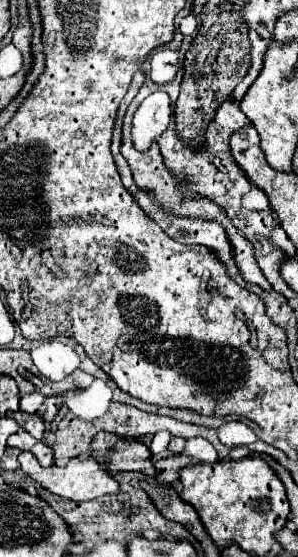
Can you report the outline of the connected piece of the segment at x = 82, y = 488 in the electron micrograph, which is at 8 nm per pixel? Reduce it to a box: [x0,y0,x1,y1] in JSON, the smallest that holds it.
[19,453,117,501]

